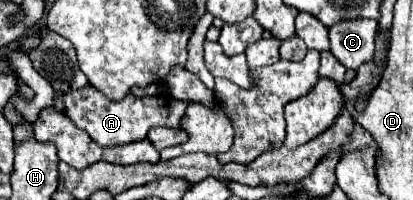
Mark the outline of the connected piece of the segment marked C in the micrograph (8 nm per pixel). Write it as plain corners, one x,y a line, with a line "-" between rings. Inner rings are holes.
376,20
340,22
336,26
330,26
330,52
338,58
338,62
356,70
374,54
376,28

